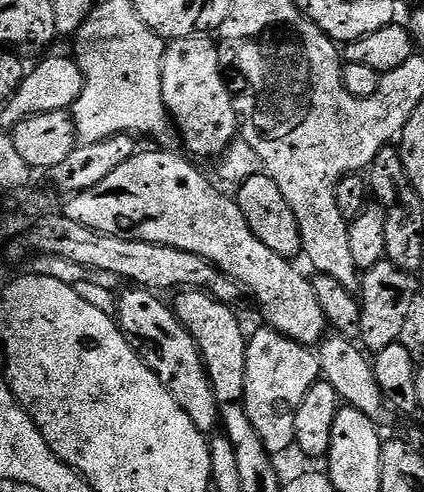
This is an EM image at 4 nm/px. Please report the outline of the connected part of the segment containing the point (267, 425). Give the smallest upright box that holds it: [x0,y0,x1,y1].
[244,325,322,453]

